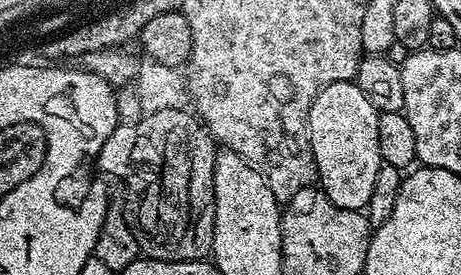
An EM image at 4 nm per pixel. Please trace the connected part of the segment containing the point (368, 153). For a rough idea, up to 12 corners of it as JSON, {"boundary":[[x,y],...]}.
{"boundary":[[353,81],[311,105],[317,183],[365,211],[382,165],[378,112]]}

